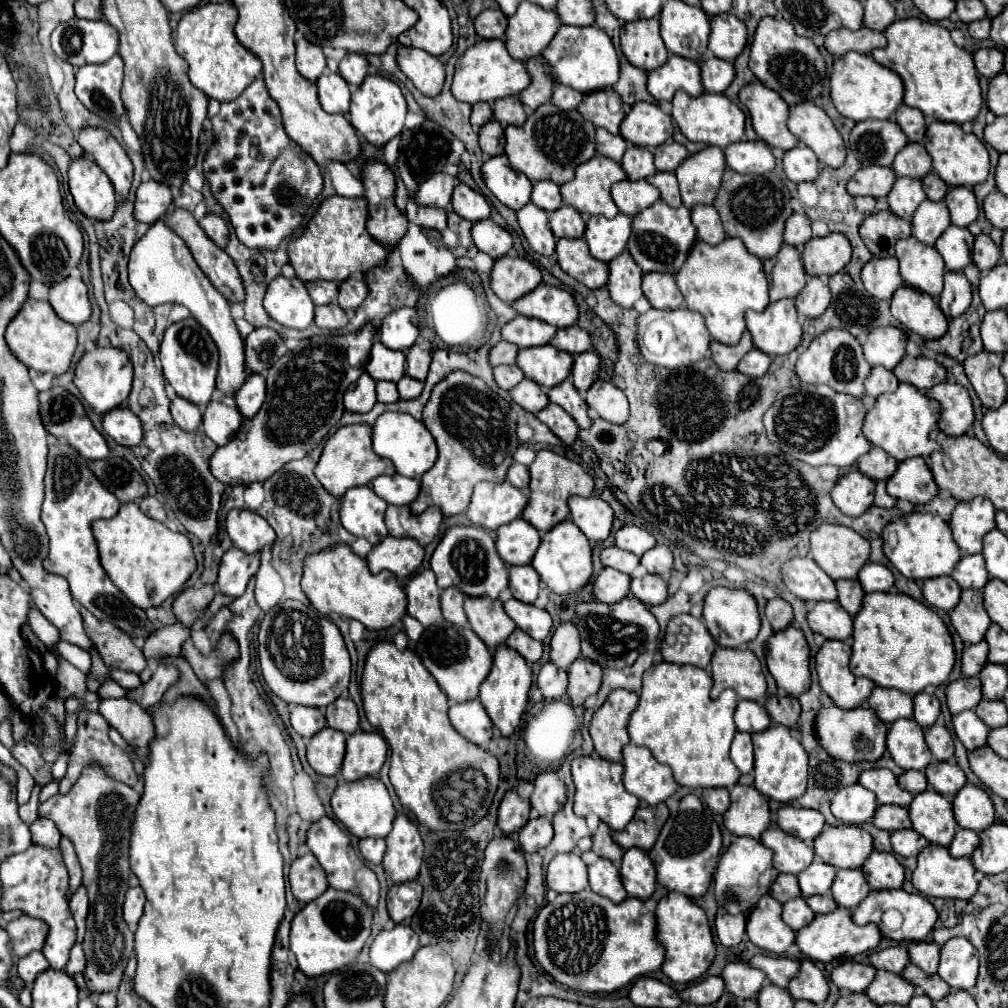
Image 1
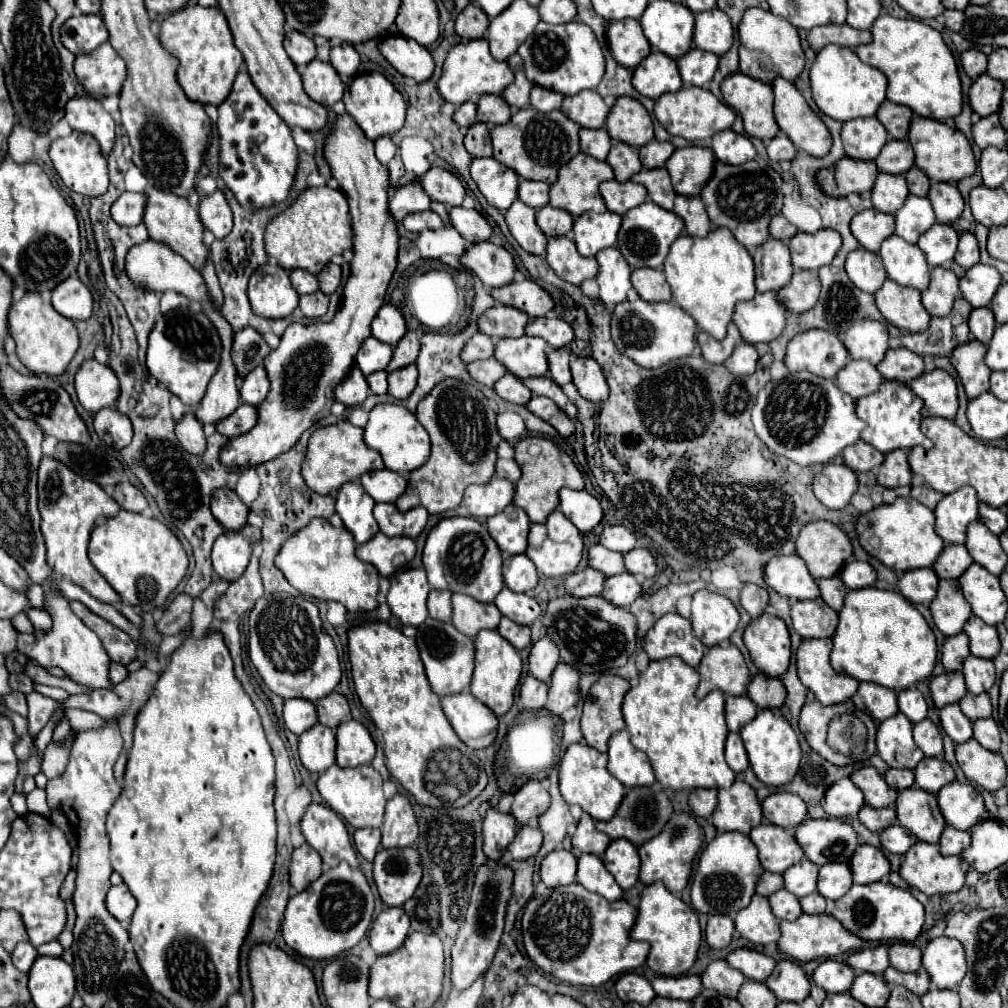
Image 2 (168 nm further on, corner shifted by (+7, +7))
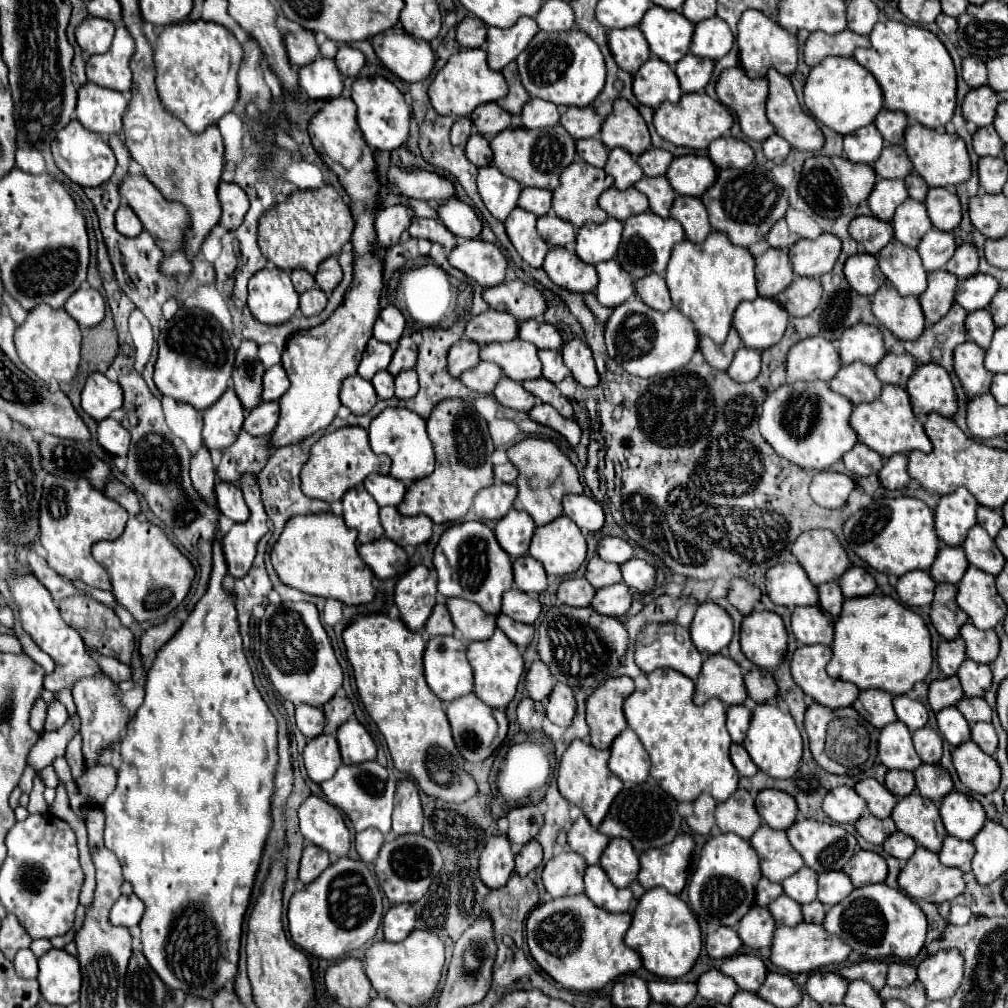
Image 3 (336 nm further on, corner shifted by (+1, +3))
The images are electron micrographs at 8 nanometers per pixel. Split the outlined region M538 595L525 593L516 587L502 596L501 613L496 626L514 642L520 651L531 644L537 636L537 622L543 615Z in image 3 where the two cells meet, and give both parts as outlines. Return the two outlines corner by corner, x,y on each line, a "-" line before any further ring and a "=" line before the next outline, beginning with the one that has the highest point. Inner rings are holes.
512,587
502,596
501,613
517,622
537,626
543,615
539,600
538,595
534,593
525,593
=
499,613
496,619
496,626
505,633
505,636
514,642
520,651
531,644
537,636
537,626
523,624
508,618
507,615

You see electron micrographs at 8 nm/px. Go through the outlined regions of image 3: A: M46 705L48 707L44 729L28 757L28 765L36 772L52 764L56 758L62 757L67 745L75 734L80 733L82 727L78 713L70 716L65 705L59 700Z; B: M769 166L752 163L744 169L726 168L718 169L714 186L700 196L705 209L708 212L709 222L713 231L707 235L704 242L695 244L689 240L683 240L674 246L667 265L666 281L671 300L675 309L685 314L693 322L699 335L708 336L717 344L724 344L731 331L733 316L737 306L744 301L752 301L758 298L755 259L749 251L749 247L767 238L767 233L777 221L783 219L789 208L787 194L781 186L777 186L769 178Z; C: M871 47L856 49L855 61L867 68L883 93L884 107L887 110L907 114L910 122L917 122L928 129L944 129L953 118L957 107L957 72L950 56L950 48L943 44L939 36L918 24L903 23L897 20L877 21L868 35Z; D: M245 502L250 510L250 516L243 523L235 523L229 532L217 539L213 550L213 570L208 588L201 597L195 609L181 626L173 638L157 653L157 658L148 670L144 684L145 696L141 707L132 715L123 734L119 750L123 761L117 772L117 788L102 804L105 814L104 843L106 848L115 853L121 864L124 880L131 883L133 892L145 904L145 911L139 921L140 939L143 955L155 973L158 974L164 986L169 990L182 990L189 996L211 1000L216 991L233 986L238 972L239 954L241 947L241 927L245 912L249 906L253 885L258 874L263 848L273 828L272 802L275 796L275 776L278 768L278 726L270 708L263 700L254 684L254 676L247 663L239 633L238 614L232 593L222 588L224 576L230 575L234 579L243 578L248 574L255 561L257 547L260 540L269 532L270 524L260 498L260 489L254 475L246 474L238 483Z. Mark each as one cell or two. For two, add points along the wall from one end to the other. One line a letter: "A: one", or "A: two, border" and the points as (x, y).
A: two, border (70, 716), (57, 729), (43, 731)
B: two, border (713, 230), (722, 231), (733, 243), (748, 249)
C: one
D: two, border (221, 538), (221, 549), (228, 574)

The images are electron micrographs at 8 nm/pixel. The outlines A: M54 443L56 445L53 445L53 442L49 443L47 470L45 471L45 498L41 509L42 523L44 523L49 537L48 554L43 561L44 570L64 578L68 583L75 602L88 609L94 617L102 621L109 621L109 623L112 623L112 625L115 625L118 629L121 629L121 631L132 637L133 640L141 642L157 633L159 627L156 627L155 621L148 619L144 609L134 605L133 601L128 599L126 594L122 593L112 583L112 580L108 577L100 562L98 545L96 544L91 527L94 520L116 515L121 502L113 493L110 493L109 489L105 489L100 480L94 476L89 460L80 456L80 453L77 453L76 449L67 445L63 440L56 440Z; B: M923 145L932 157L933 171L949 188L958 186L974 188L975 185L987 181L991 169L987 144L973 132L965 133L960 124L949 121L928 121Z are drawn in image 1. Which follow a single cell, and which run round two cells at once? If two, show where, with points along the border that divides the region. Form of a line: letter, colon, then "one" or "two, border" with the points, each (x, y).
A: one
B: one

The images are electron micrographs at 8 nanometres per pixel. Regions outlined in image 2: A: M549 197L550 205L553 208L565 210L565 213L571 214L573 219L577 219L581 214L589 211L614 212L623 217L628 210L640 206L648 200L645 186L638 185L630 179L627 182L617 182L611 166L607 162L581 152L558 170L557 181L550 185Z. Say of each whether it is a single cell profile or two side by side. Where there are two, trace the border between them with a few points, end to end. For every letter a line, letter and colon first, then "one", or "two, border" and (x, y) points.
A: two, border (613, 179), (606, 179), (597, 187), (607, 210)

